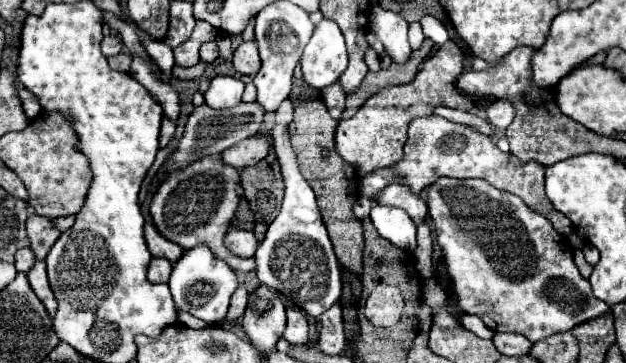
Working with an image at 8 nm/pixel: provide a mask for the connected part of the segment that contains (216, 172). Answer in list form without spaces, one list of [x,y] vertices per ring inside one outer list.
[[[221,153],[201,157],[183,169],[173,169],[167,173],[163,185],[159,185],[157,193],[151,199],[149,205],[151,219],[165,239],[177,243],[185,251],[205,243],[211,249],[211,253],[223,259],[233,271],[253,271],[255,269],[253,259],[241,259],[223,245],[225,233],[229,231],[231,219],[239,205],[237,195],[239,183],[241,183],[239,171],[235,167],[231,169],[231,165],[225,165]]]

